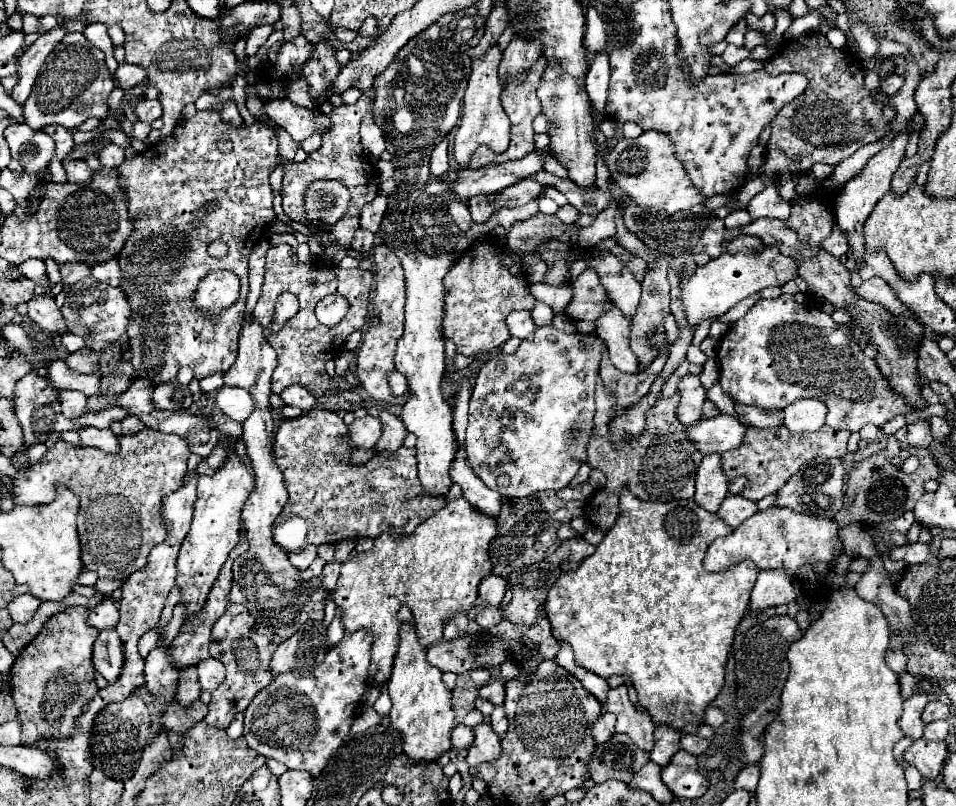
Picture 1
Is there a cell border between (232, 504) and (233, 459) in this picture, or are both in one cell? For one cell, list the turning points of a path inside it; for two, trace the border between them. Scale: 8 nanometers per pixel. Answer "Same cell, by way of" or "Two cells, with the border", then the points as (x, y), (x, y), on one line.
Same cell, by way of (236, 482)

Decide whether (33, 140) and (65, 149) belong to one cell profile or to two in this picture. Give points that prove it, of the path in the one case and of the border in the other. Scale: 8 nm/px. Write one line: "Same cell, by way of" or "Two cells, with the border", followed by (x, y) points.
Two cells, with the border (42, 130), (43, 133), (47, 133), (47, 135), (50, 135), (55, 140), (56, 156)

